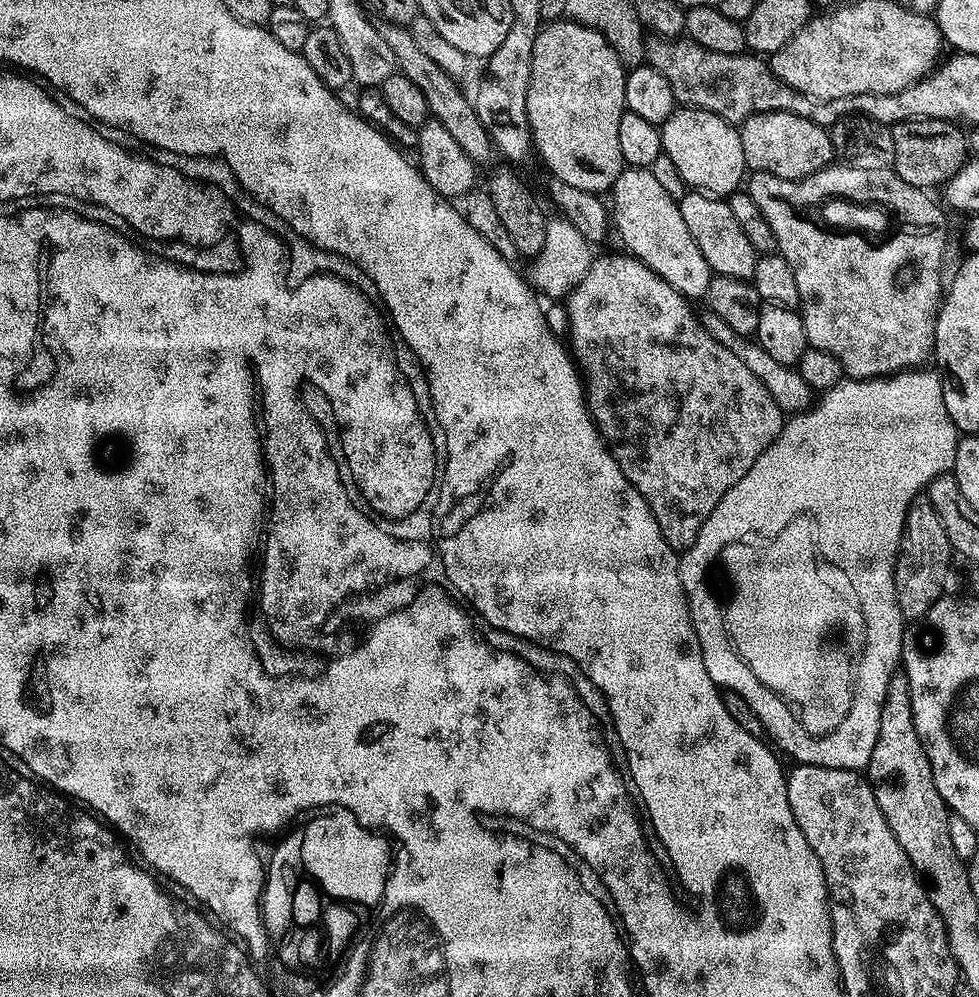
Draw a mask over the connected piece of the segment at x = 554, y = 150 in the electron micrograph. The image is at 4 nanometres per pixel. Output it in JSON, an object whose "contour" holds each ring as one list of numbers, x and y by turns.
{"contour":[[561,18,545,23,534,38,534,54,530,62,526,114,532,131,534,152,544,159,551,175,572,187,595,194,612,189,618,174,626,165,618,146,618,122,622,122,624,78,626,69,618,54,598,30,587,28,577,20]]}

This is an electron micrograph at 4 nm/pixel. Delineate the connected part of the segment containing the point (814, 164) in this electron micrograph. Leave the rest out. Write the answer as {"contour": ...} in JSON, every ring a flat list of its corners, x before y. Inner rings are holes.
{"contour":[[755,112,752,116,747,116,744,123,739,125,739,129,744,163,752,172,774,174,787,180,801,180,803,176,814,174,833,163,834,145,829,129,810,122,808,116,799,116,793,112]]}

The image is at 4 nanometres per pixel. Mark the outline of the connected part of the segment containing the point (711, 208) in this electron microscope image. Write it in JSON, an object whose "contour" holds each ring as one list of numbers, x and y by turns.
{"contour":[[688,190,678,203,682,218,686,221,686,230,690,230,690,238,698,242,698,250,702,250,702,258,706,258,713,273,751,281,758,254,754,246,750,246,746,234,742,234,727,199,699,190]]}

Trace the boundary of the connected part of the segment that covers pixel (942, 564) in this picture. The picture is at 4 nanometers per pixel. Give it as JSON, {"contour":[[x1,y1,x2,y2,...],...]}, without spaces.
{"contour":[[921,494,912,499,908,508,904,533,900,539,900,548,896,551,896,569,894,570,894,590,898,598,898,610,902,610,905,621,923,621,925,614,945,595,944,579,948,576,948,563,954,560,946,530,942,530,942,518,934,514,927,495]]}

